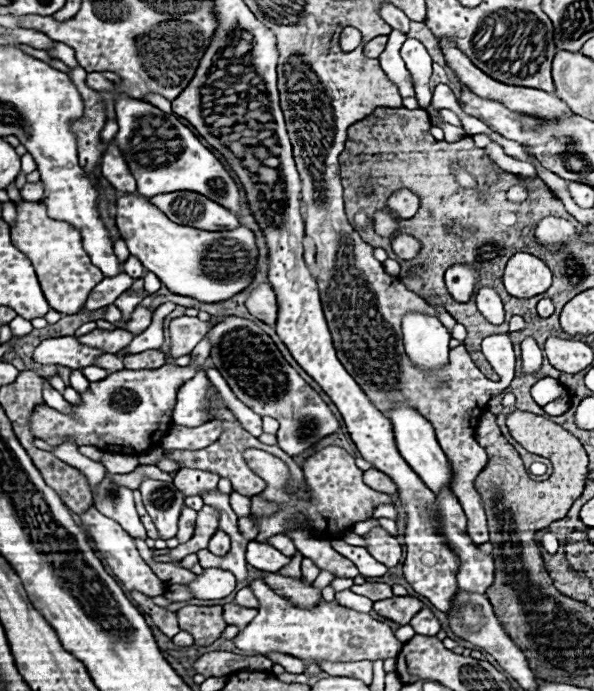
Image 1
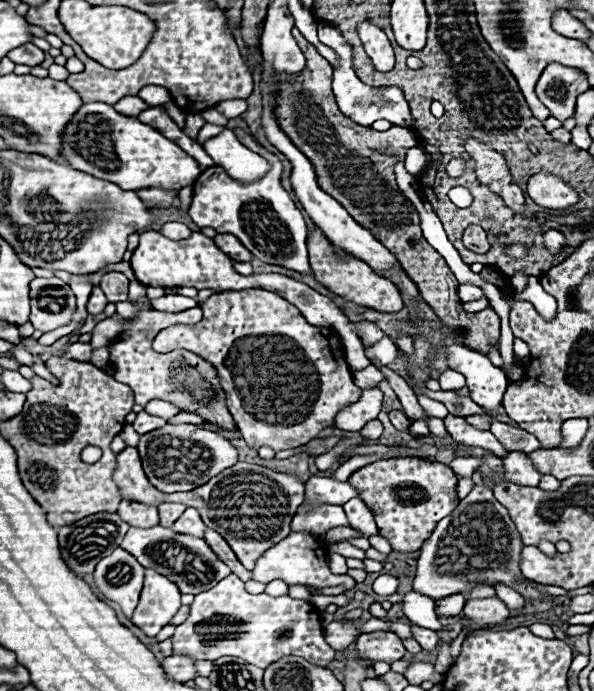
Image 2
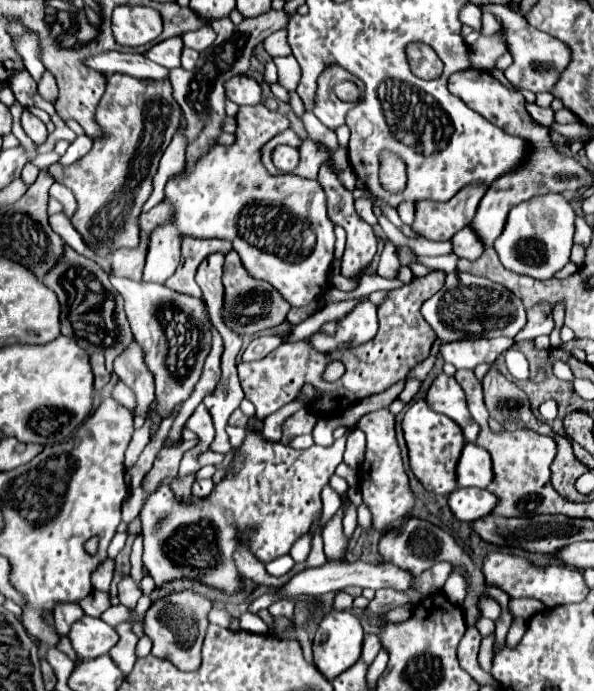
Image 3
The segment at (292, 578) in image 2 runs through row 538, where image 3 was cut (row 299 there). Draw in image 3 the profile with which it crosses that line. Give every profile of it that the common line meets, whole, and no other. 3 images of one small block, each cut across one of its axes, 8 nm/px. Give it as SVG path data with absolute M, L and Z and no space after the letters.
M264 104L240 106L236 114L236 140L230 146L210 146L210 150L200 156L192 168L174 174L166 184L166 198L174 206L174 220L168 226L160 226L150 236L150 248L144 266L144 282L164 284L180 264L180 234L196 234L196 238L226 238L238 252L242 266L250 276L266 280L272 284L280 296L290 306L306 306L324 296L328 290L328 268L332 264L334 252L334 222L328 218L326 194L318 180L308 180L302 176L272 176L262 164L262 144L272 140L276 134L290 128L284 114L268 110Z

